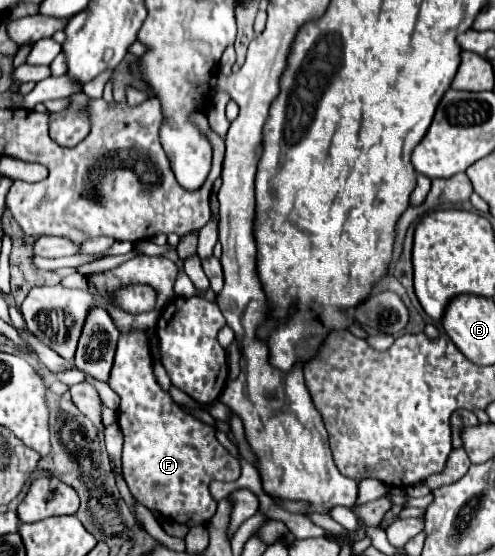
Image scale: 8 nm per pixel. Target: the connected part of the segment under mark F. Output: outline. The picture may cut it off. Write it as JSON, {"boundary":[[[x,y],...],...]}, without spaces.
{"boundary":[[[144,331],[120,333],[118,351],[108,385],[120,397],[118,425],[124,433],[122,447],[122,475],[128,483],[130,493],[144,503],[148,509],[156,509],[160,515],[178,521],[182,525],[206,525],[216,511],[216,501],[212,499],[208,485],[210,481],[236,481],[240,477],[240,463],[226,447],[222,447],[214,435],[214,427],[202,423],[200,419],[182,411],[180,405],[158,385],[154,375],[154,363],[150,355],[150,345]]]}

